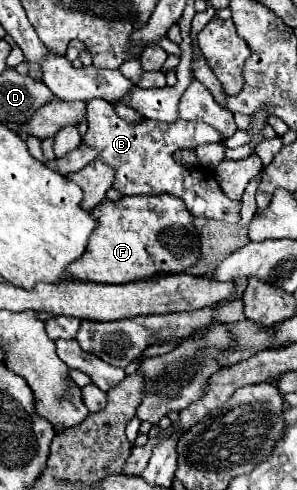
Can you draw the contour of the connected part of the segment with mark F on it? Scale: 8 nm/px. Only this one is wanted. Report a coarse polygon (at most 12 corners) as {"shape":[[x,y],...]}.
{"shape":[[174,195],[90,209],[98,225],[68,277],[126,283],[200,257]]}

